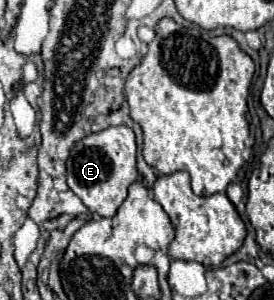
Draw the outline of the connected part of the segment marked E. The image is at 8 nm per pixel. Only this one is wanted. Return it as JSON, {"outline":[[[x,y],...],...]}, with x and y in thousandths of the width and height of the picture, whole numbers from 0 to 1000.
{"outline":[[[394,423],[285,470],[248,530],[248,623],[299,677],[365,723],[416,723],[467,650],[467,623],[504,597],[496,470],[474,423]]]}

